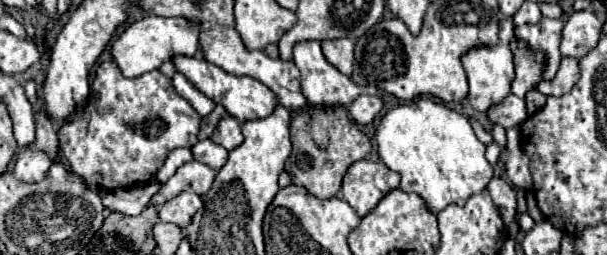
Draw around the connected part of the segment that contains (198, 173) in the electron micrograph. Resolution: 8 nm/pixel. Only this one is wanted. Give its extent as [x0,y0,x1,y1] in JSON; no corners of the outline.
[149,160,215,206]

